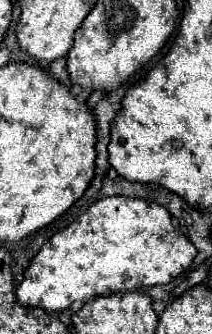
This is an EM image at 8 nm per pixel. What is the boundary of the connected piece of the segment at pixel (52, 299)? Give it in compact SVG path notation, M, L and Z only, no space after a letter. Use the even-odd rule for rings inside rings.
M104 197L100 201L96 201L94 205L90 205L87 211L84 211L74 223L70 223L64 231L56 233L50 241L44 243L44 247L40 249L40 253L32 259L28 271L24 273L24 281L18 285L16 289L16 297L18 297L18 303L24 305L24 307L40 307L44 311L52 311L52 313L60 313L64 309L70 309L74 303L86 303L94 297L100 297L100 295L110 295L110 293L118 293L118 291L136 291L138 287L152 287L156 285L162 285L162 283L170 283L174 277L178 277L180 273L184 273L194 257L196 257L196 247L172 225L172 217L170 213L166 211L166 207L158 205L158 203L148 203L144 199L132 199L132 197Z

